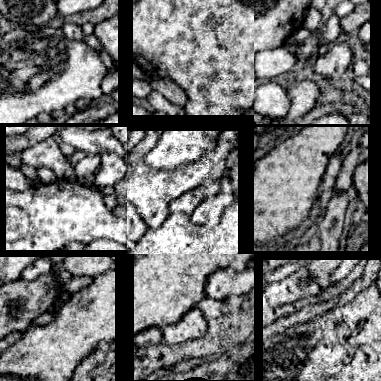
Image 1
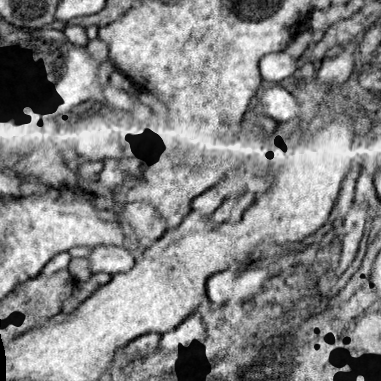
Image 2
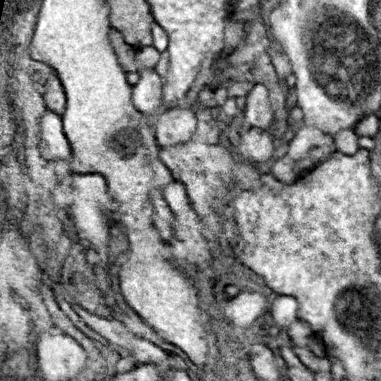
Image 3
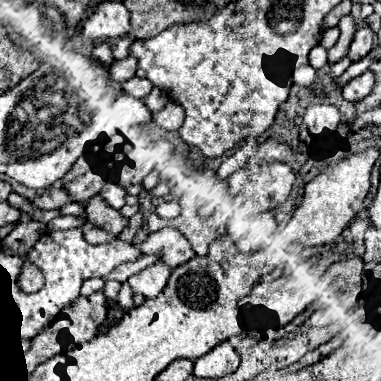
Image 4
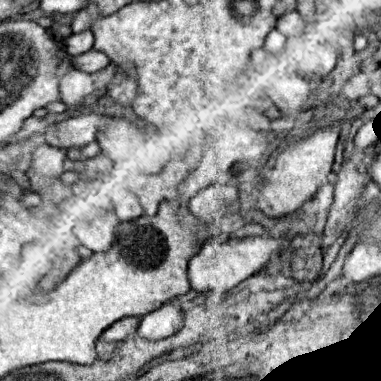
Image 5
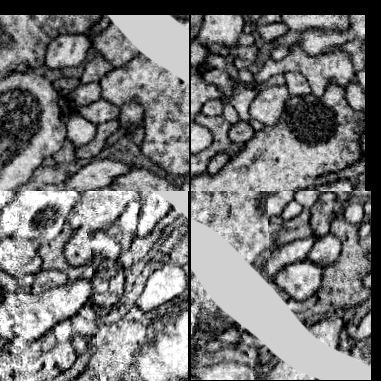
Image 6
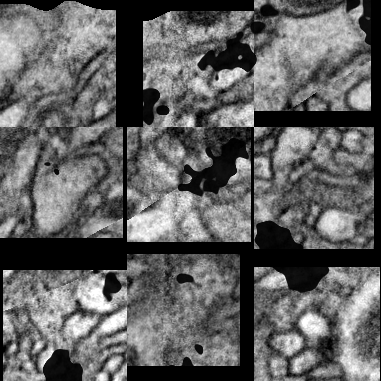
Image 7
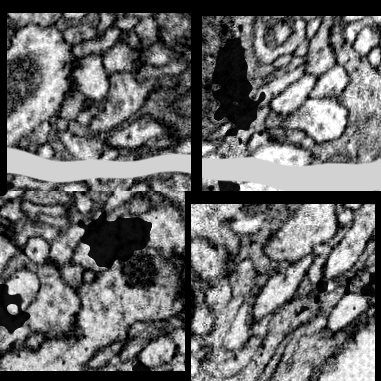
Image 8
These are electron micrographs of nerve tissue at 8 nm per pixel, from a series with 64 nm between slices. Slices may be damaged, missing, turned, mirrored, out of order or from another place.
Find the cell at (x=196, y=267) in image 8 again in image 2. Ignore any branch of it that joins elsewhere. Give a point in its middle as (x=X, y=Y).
(x=232, y=208)

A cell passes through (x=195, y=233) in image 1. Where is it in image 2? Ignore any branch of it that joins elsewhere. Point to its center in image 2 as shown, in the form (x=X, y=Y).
(x=168, y=284)

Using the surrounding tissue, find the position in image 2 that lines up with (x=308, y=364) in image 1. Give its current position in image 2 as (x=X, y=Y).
(x=305, y=359)

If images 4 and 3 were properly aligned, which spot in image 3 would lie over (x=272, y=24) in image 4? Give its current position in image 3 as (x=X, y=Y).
(x=346, y=294)

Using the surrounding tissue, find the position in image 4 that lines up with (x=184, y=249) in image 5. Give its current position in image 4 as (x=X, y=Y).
(x=234, y=290)

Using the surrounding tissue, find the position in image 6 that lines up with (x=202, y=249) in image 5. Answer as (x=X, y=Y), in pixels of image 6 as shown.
(x=6, y=298)

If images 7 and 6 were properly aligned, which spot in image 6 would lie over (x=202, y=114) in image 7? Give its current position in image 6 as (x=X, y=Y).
(x=357, y=160)

